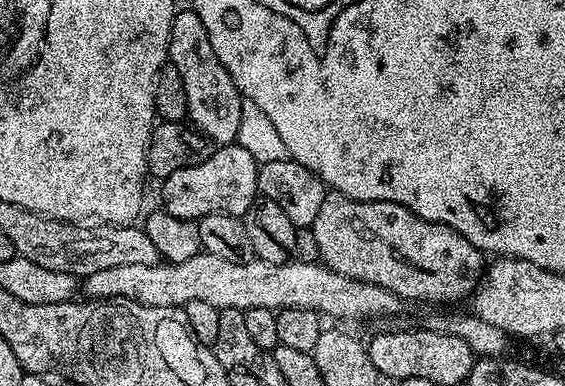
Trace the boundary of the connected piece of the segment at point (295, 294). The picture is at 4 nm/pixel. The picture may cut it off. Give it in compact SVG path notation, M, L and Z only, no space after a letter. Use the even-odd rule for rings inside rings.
M204 250L195 258L187 258L187 262L178 264L158 262L151 266L111 266L111 270L99 270L84 277L83 292L94 301L132 300L148 308L181 308L187 302L208 302L220 309L244 310L255 306L274 310L302 308L315 310L325 318L334 316L337 320L393 316L403 308L402 301L391 294L391 290L340 276L320 262L304 264L294 258L288 264L272 264L254 258L240 264L227 262L227 258L215 258L215 254Z

